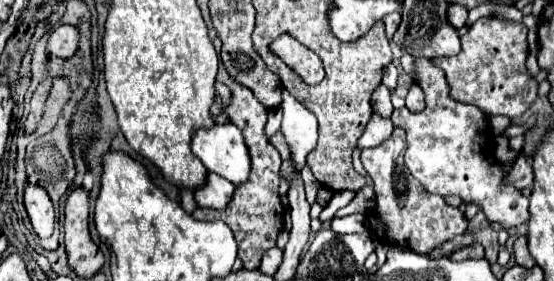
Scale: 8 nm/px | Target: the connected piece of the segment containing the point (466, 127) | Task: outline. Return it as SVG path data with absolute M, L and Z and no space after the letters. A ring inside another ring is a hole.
M417 60L415 62L415 72L419 76L417 84L425 92L425 104L427 104L425 110L419 112L419 114L413 114L409 110L393 110L393 114L391 114L393 124L401 126L407 132L405 166L409 168L409 172L431 194L439 194L439 196L457 194L465 200L465 204L475 202L479 208L483 208L489 222L499 222L503 228L525 224L529 220L529 210L527 210L529 200L517 188L513 188L509 184L507 186L503 184L505 174L499 170L499 166L497 166L497 162L493 160L493 154L491 154L493 136L489 132L489 118L479 108L473 108L469 104L461 104L461 102L451 100L443 72L437 66L433 66L429 60Z

